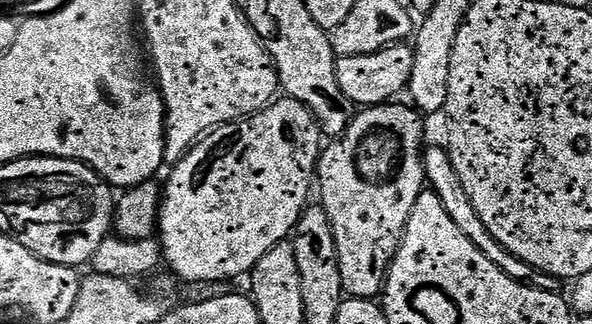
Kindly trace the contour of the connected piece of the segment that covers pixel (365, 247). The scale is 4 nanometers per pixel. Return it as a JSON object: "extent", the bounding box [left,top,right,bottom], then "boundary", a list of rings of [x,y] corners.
{"extent":[318,102,426,300],"boundary":[[[391,102],[361,109],[342,137],[327,143],[318,163],[318,186],[324,189],[322,205],[334,228],[344,292],[353,298],[376,300],[381,297],[392,257],[400,247],[410,220],[410,212],[416,198],[426,188],[422,153],[425,119],[416,108],[397,104]]]}

